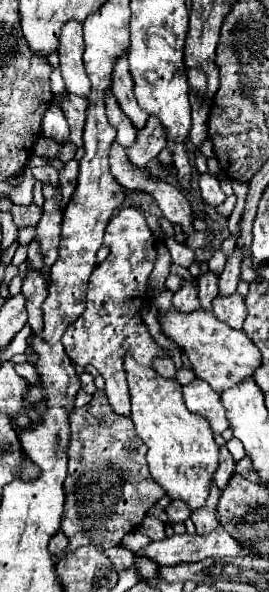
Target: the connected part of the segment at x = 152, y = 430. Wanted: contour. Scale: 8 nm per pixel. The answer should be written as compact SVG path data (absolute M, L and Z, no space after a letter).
M125 354L123 360L131 394L131 420L137 436L149 446L147 464L153 480L161 484L171 498L189 502L191 510L201 508L209 494L209 482L217 470L217 444L209 422L185 408L181 384L177 380L167 380L151 366L137 364L131 354Z

